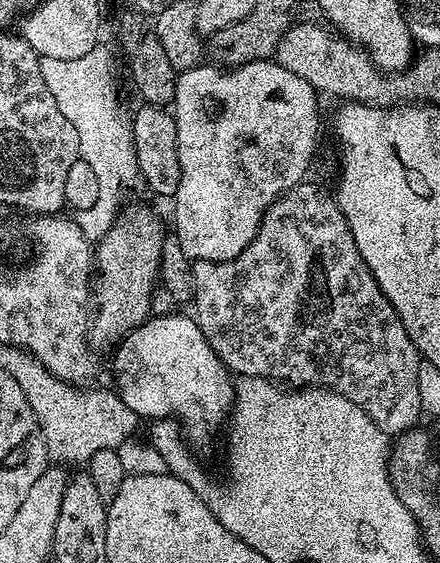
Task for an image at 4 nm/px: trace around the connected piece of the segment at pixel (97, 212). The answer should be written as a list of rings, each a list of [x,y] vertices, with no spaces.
[[[98,43],[79,59],[41,57],[40,70],[50,95],[54,95],[54,103],[58,103],[58,111],[62,111],[62,115],[70,119],[74,131],[78,131],[79,160],[85,161],[98,174],[98,199],[94,207],[76,213],[74,220],[88,238],[102,238],[120,216],[128,189],[140,181],[130,117],[120,106],[116,81],[112,78],[112,53],[104,43]]]

